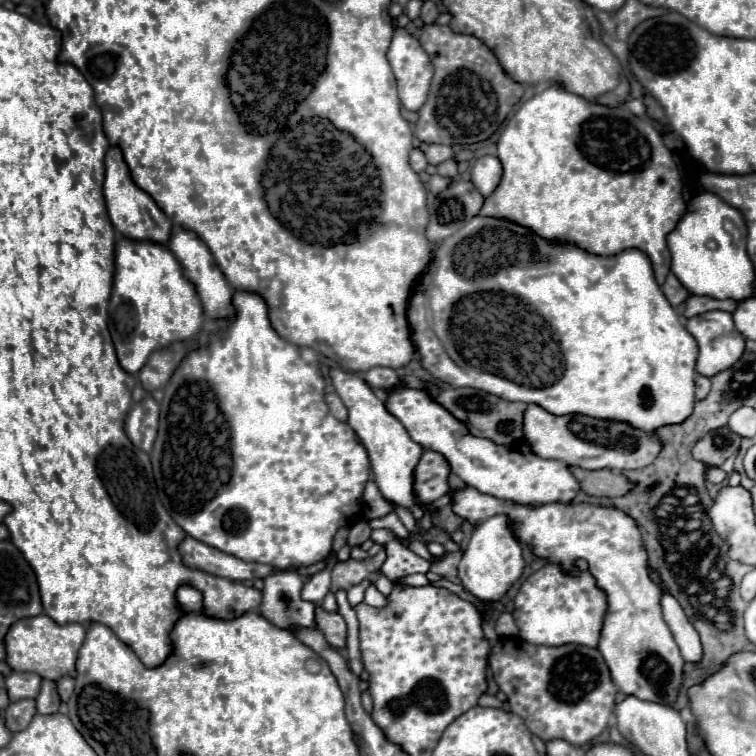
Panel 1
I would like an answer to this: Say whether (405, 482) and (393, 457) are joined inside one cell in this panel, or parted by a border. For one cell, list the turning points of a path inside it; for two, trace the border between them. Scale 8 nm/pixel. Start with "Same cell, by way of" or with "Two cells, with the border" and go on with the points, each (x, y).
Same cell, by way of (393, 482)

